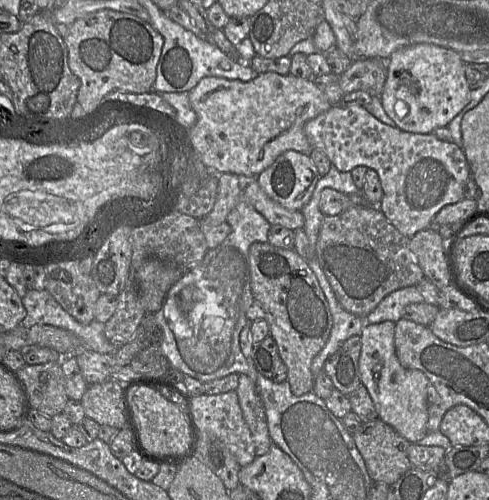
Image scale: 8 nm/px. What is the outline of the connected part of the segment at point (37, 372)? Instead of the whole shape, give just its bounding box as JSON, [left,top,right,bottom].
[17,362,69,418]

